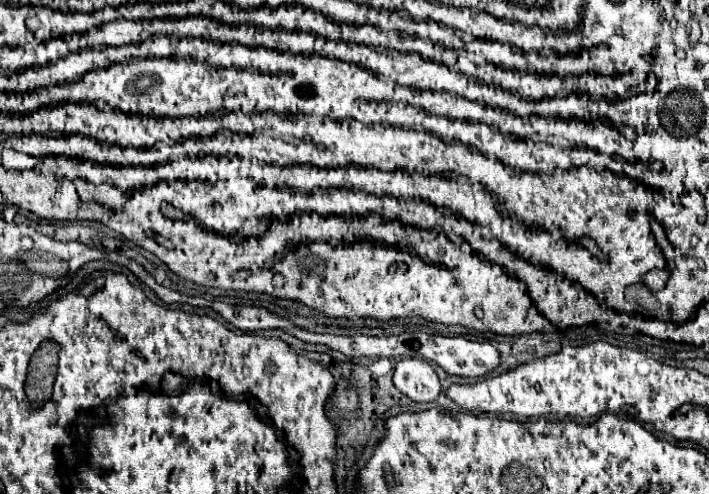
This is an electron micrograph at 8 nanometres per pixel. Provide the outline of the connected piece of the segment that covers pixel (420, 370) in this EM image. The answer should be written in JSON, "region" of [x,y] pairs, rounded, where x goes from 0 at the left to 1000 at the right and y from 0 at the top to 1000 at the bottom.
{"region":[[[590,725],[564,729],[559,737],[556,773],[567,798],[588,816],[611,814],[623,789],[608,737]]]}

